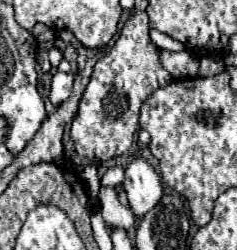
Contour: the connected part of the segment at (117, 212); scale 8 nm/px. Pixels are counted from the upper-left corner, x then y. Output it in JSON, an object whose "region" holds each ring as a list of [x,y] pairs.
{"region":[[[101,186],[99,188],[99,200],[101,200],[101,214],[109,228],[121,226],[125,230],[131,230],[135,224],[135,214],[131,214],[129,208],[125,208],[119,202],[117,186]]]}

